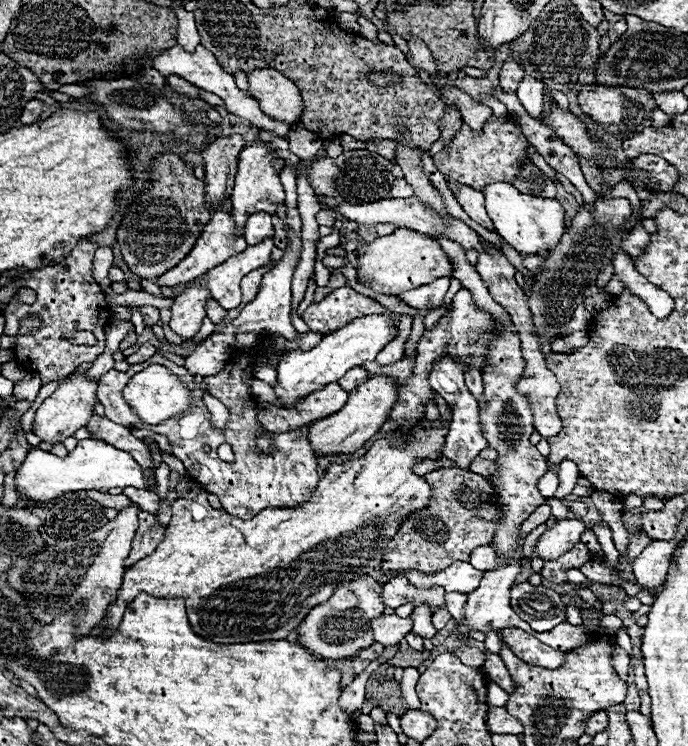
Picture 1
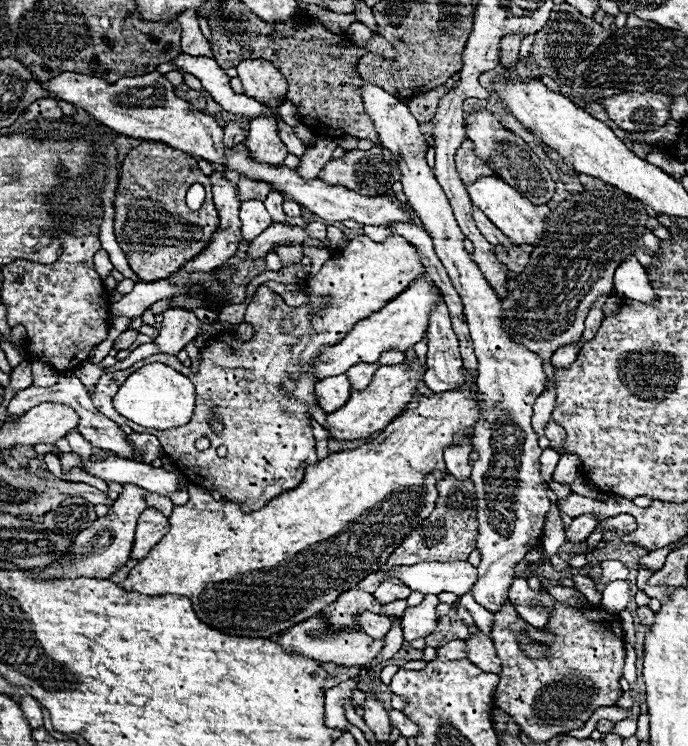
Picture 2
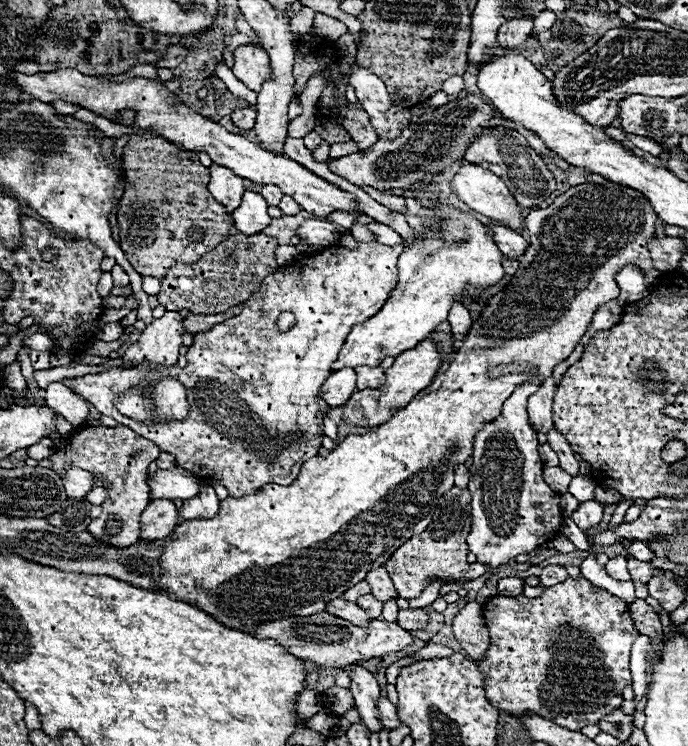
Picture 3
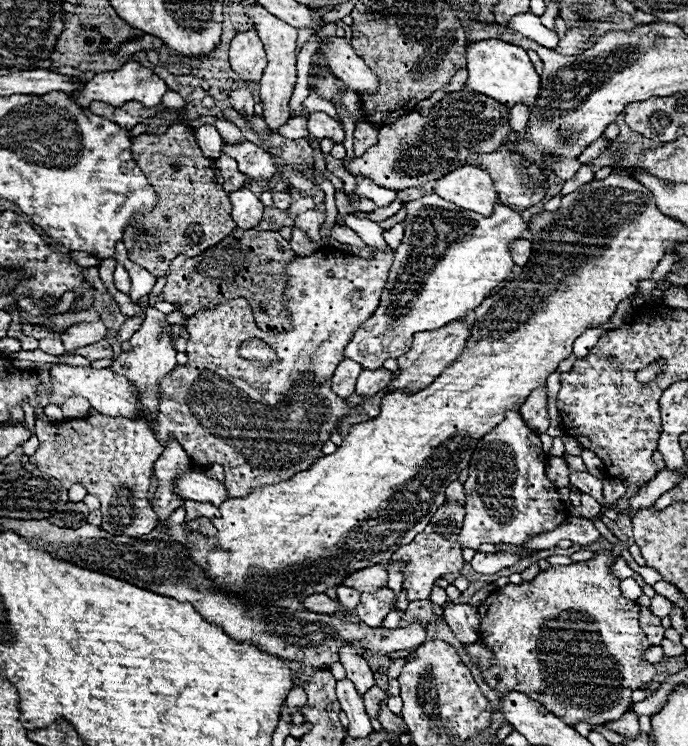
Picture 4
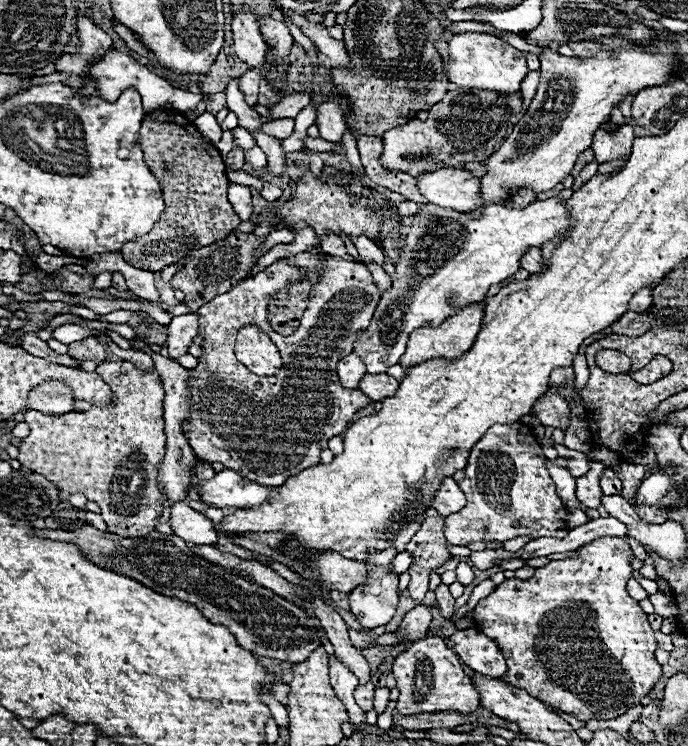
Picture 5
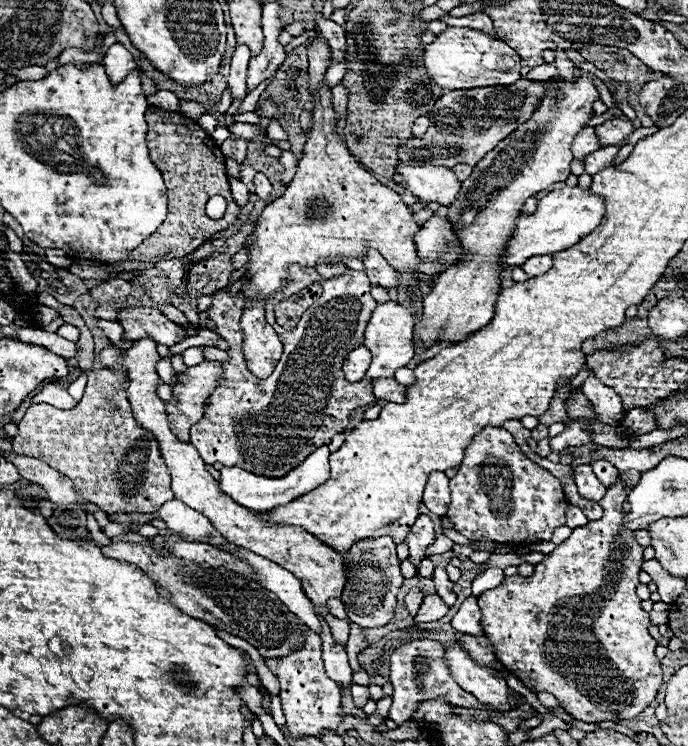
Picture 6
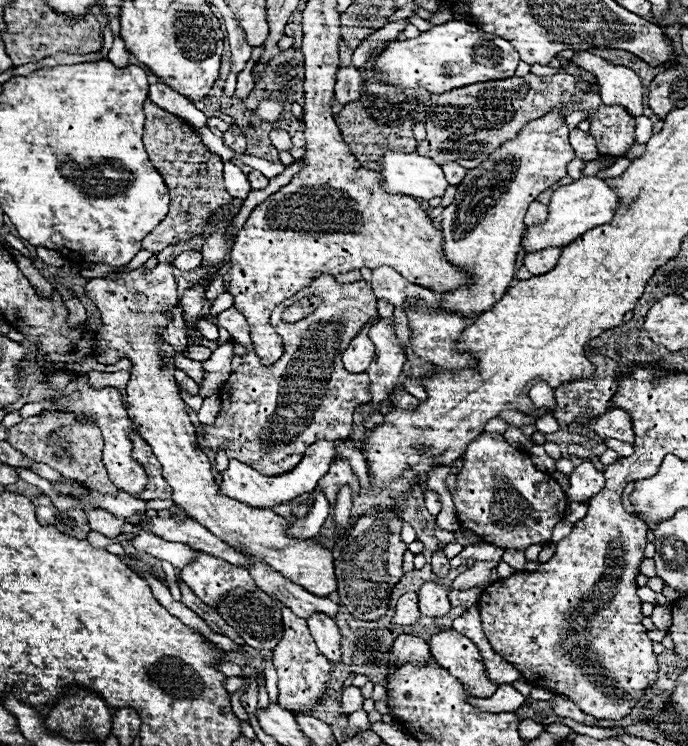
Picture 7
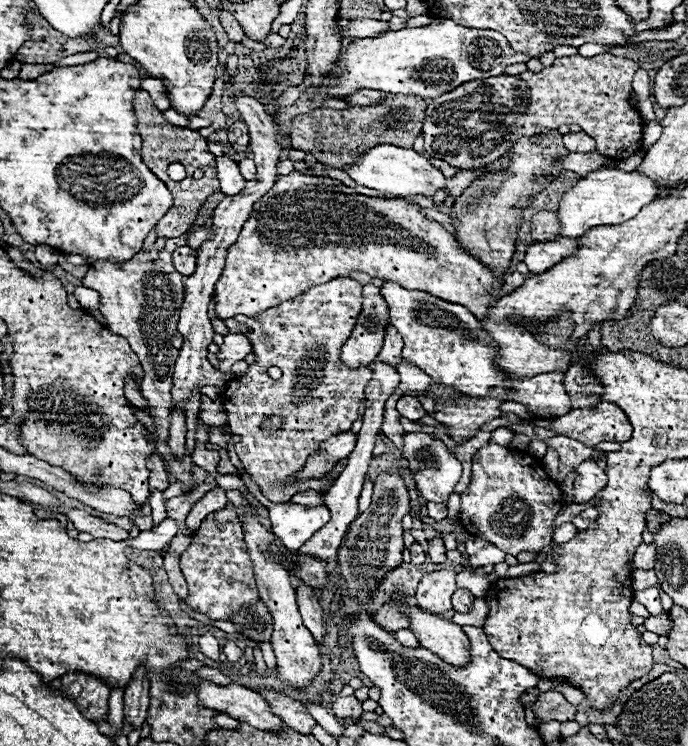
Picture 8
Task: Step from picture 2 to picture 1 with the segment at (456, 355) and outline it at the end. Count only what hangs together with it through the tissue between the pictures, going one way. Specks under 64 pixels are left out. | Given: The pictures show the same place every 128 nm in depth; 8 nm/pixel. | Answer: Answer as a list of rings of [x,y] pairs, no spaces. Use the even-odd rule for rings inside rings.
[[[438,278],[416,290],[400,292],[400,294],[396,294],[396,298],[400,298],[404,304],[408,304],[412,308],[430,308],[430,302],[440,302],[444,298],[448,286],[450,286],[450,278]],[[450,356],[438,360],[430,372],[428,382],[446,400],[446,404],[452,408],[452,422],[450,422],[450,430],[448,430],[446,444],[444,444],[444,456],[454,460],[462,470],[468,470],[472,458],[476,458],[484,448],[488,448],[488,440],[484,438],[484,432],[480,426],[478,402],[474,400],[474,396],[464,386],[464,372],[460,368],[460,362],[456,362]]]

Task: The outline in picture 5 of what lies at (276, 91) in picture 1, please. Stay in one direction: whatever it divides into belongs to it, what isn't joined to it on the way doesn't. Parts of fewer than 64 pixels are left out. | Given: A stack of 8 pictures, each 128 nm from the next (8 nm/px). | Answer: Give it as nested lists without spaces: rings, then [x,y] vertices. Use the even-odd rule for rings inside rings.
[[[242,12],[232,20],[234,56],[252,68],[260,68],[266,62],[266,44],[258,28],[258,20],[250,12]]]

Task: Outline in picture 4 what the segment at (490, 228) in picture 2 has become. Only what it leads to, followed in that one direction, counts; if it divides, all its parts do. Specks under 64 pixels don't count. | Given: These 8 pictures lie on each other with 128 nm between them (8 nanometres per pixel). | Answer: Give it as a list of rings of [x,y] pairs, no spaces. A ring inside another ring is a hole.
[[[516,238],[512,244],[510,244],[510,252],[512,252],[512,260],[514,264],[518,266],[524,266],[528,262],[528,256],[532,252],[532,244],[524,238]]]

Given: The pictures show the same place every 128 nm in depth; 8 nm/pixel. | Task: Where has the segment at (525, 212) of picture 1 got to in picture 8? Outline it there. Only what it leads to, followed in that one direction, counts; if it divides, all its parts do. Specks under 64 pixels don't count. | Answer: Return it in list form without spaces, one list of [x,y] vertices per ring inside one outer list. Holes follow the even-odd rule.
[[[380,144],[370,148],[362,158],[356,160],[354,166],[346,168],[346,172],[362,186],[392,194],[392,196],[434,196],[436,190],[444,188],[446,178],[438,168],[430,164],[424,154],[418,154],[410,148],[398,148],[390,144]]]

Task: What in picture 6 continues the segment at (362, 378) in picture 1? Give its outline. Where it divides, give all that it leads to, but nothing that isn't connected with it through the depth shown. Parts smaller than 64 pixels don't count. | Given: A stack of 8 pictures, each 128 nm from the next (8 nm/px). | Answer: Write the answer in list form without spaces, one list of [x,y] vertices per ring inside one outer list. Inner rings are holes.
[[[382,378],[382,380],[372,380],[372,390],[378,400],[386,402],[406,402],[406,388],[396,382],[394,378]]]

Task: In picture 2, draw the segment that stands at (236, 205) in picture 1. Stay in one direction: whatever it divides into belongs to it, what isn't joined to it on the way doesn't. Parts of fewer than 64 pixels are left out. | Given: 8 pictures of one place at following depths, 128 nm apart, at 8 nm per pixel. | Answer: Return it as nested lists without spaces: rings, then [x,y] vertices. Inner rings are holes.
[[[258,118],[250,122],[250,132],[246,138],[246,148],[250,158],[260,164],[282,166],[286,158],[286,146],[276,134],[274,118]],[[240,174],[240,180],[238,180],[238,198],[240,202],[246,202],[246,200],[266,200],[266,196],[272,192],[274,188],[264,182],[264,180],[252,180],[244,174]]]

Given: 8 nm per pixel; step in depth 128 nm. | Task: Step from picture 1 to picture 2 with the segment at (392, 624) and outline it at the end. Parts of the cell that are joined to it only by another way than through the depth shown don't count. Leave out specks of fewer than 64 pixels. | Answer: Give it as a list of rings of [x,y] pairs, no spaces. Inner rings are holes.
[[[362,612],[358,614],[358,622],[362,626],[362,630],[372,636],[374,640],[382,640],[388,630],[392,628],[392,620],[388,616],[380,616],[380,614],[374,614],[374,612]]]

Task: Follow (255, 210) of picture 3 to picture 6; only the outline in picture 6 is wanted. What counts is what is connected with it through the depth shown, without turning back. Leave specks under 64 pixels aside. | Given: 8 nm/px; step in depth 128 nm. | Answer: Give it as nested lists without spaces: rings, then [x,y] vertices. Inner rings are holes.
[[[230,178],[230,192],[232,192],[234,202],[236,202],[240,208],[246,206],[246,202],[248,202],[248,198],[250,198],[250,192],[246,190],[246,186],[244,186],[240,180],[232,180],[232,178]]]

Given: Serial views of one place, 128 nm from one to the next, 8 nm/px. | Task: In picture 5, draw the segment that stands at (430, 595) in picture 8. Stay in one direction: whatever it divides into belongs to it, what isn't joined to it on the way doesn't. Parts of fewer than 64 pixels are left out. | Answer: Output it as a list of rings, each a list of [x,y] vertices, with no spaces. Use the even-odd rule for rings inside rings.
[[[416,606],[404,616],[404,620],[402,620],[400,628],[396,630],[396,634],[400,634],[404,642],[424,640],[428,636],[430,620],[432,620],[430,608],[428,606]]]

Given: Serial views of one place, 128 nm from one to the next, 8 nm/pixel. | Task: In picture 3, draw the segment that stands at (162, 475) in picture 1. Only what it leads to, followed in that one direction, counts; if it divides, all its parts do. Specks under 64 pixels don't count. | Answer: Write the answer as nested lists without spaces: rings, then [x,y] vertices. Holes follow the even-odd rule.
[[[586,182],[586,184],[574,186],[568,192],[564,192],[562,196],[558,196],[548,208],[532,210],[524,220],[524,224],[530,232],[530,248],[522,256],[518,272],[512,276],[510,284],[504,290],[500,290],[498,294],[494,294],[488,300],[488,308],[484,308],[480,320],[476,320],[472,324],[466,340],[462,342],[462,348],[454,354],[454,362],[448,366],[448,370],[444,374],[438,374],[428,388],[418,392],[412,398],[412,402],[406,408],[398,410],[386,424],[378,426],[376,430],[370,430],[368,434],[350,434],[326,458],[316,456],[316,458],[306,460],[306,464],[302,466],[294,484],[290,484],[290,486],[268,484],[258,494],[248,494],[244,498],[230,498],[228,496],[228,498],[220,500],[220,512],[214,518],[182,520],[180,524],[176,524],[176,528],[172,532],[172,540],[164,544],[164,552],[162,552],[162,558],[160,558],[162,574],[156,578],[156,584],[154,584],[152,590],[160,588],[164,592],[174,594],[176,598],[180,598],[184,602],[188,600],[190,604],[208,612],[214,620],[218,620],[226,628],[234,628],[234,630],[252,630],[252,628],[256,628],[256,626],[260,626],[262,622],[268,622],[268,620],[282,620],[282,618],[288,618],[288,616],[312,616],[312,614],[322,612],[330,600],[342,596],[348,588],[352,588],[354,584],[364,580],[370,570],[376,570],[376,568],[384,566],[386,560],[396,552],[398,546],[402,546],[406,540],[410,540],[412,536],[426,530],[426,526],[432,520],[432,512],[438,504],[438,498],[454,486],[454,470],[452,470],[454,464],[464,462],[468,456],[472,456],[472,438],[478,432],[478,428],[482,428],[482,424],[498,418],[500,410],[502,410],[502,404],[508,400],[514,386],[518,386],[518,384],[522,384],[522,380],[530,378],[528,374],[508,374],[508,376],[490,380],[488,378],[490,368],[494,368],[498,364],[512,364],[512,362],[518,362],[518,360],[526,360],[526,362],[534,362],[534,366],[538,368],[538,376],[542,376],[542,380],[546,380],[548,376],[552,376],[552,368],[558,362],[566,360],[570,356],[570,352],[574,350],[574,346],[580,342],[580,338],[584,336],[586,326],[590,324],[598,306],[618,298],[618,284],[616,284],[614,276],[624,264],[640,266],[650,282],[656,282],[662,276],[662,272],[652,268],[652,258],[650,258],[650,252],[646,248],[646,240],[650,236],[654,236],[656,220],[658,220],[656,212],[650,208],[650,202],[646,202],[646,198],[640,192],[634,192],[632,188],[622,188],[620,184],[610,184],[610,182],[606,182],[606,184]]]

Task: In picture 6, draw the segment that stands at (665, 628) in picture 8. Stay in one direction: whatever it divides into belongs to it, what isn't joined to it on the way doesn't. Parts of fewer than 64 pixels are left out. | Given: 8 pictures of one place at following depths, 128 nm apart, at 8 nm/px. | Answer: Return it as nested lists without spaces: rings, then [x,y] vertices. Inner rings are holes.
[[[656,602],[656,604],[654,604],[654,610],[650,612],[650,622],[652,622],[654,626],[666,624],[666,622],[668,622],[668,604]]]

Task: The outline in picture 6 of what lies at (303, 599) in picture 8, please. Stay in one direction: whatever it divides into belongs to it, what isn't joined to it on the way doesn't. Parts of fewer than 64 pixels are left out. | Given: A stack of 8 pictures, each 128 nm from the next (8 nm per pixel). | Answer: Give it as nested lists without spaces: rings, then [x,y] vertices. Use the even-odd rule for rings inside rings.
[[[322,622],[322,656],[324,656],[326,674],[340,686],[350,686],[352,684],[352,668],[348,664],[346,650],[344,650],[344,646],[334,642],[326,622]]]

